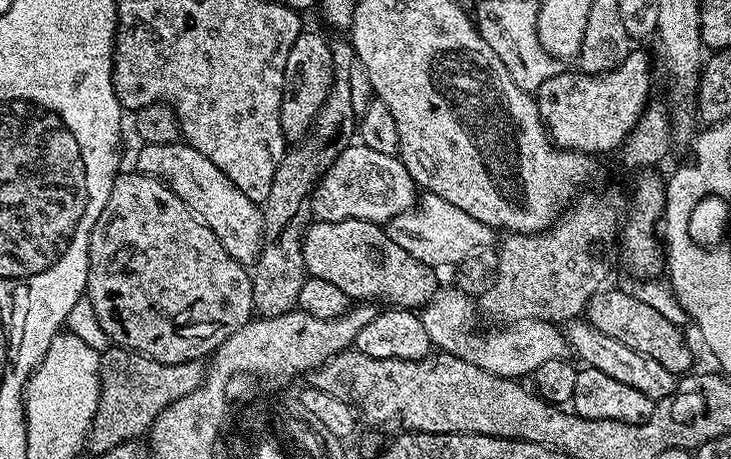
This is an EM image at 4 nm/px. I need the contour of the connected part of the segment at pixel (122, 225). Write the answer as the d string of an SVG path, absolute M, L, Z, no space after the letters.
M124 170L117 175L114 186L110 190L110 198L92 231L92 237L88 243L86 296L91 305L94 306L94 311L102 324L102 329L105 330L109 341L113 345L129 348L131 352L141 352L143 356L149 356L163 364L181 364L191 360L203 361L205 358L211 357L216 348L222 346L222 342L226 342L226 338L230 338L230 334L234 334L234 330L238 330L242 325L253 319L252 278L249 269L234 258L230 258L230 254L222 246L219 238L161 180L156 180L153 176L148 176L145 172L139 170L131 171Z

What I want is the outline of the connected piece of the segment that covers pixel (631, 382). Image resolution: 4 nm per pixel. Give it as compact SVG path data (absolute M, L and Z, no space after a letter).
M587 319L572 320L566 328L566 339L569 349L573 353L577 352L587 367L602 370L602 374L610 374L610 378L624 383L625 386L634 386L634 390L642 390L642 394L646 394L646 398L654 402L666 398L676 390L678 378L670 370L666 370L662 362L657 362L646 354L638 354L638 350L630 350L630 346L622 346L618 338L609 338L608 335L594 330L594 326Z

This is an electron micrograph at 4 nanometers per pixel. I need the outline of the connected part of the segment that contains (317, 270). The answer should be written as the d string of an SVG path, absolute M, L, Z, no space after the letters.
M322 220L309 223L307 230L304 231L302 254L304 255L304 271L308 276L322 278L333 286L338 286L338 290L342 290L342 294L346 294L352 302L379 302L384 306L419 310L438 291L437 273L428 265L418 262L414 254L406 254L406 250L402 250L398 242L391 240L381 225L371 224L368 220L343 220L342 222Z

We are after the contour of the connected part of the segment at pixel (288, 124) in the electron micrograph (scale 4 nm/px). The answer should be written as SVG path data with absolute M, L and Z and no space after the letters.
M301 31L290 50L290 58L286 58L284 71L280 125L284 131L285 141L299 142L308 135L308 129L312 127L322 102L326 102L330 85L332 85L332 55L329 41L323 40L316 32Z

